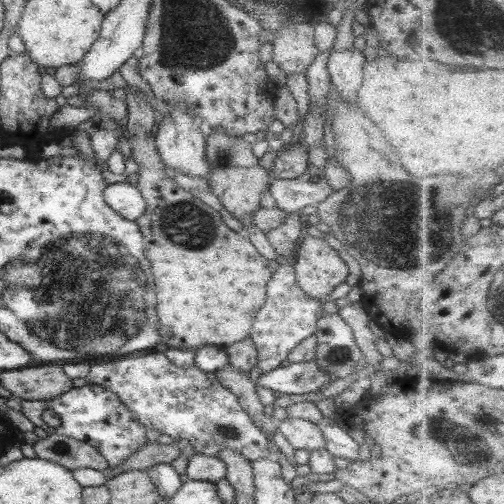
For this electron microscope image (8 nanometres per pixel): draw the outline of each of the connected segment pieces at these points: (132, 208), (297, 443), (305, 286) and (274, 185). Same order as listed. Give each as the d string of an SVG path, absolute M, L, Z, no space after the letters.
M110 184L104 190L104 201L126 220L137 221L146 211L146 201L133 184Z
M288 416L284 420L277 421L277 425L277 430L295 449L314 451L325 448L323 432L313 422Z
M304 235L291 261L297 285L310 298L325 301L347 279L349 266L324 239Z
M313 166L294 179L272 179L268 191L277 208L288 214L306 206L318 207L334 192L328 184L325 170Z

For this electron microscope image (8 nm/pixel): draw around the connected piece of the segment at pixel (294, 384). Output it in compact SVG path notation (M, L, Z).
M312 360L292 362L288 366L262 373L255 384L274 392L299 395L315 392L320 386L326 386L330 382L330 377L331 374L321 370Z

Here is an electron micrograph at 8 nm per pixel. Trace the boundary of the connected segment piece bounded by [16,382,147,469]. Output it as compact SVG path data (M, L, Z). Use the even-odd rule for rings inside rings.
M90 384L82 387L72 387L68 392L54 397L52 400L24 400L16 403L16 407L34 424L46 432L64 435L79 442L90 444L98 450L107 461L108 469L117 468L138 449L147 444L146 427L139 423L132 411L119 401L119 398L106 387ZM46 410L58 414L61 420L59 427L50 427L42 419Z

